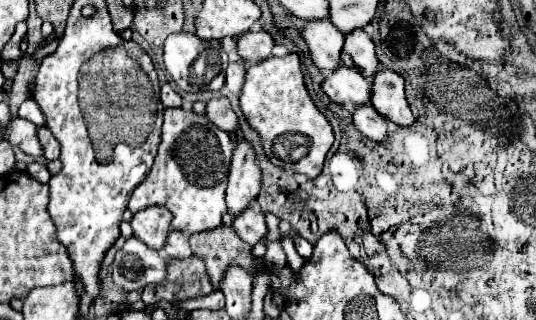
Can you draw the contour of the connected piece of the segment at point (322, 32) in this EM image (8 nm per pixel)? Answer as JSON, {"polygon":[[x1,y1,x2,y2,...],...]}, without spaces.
{"polygon":[[312,19,304,21,300,27,300,35,308,45,312,63,322,71,332,71,340,61,340,51,344,45,344,35,328,21,328,19]]}

